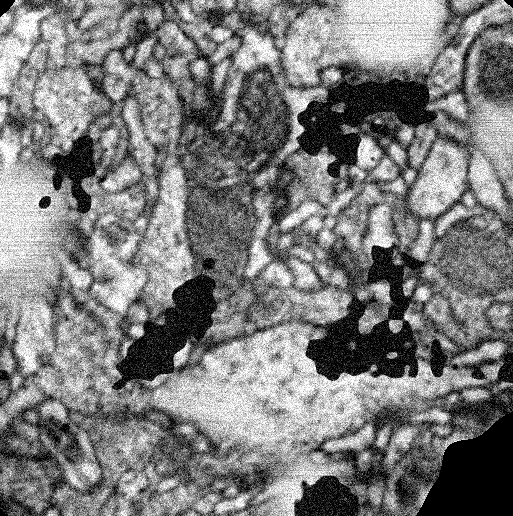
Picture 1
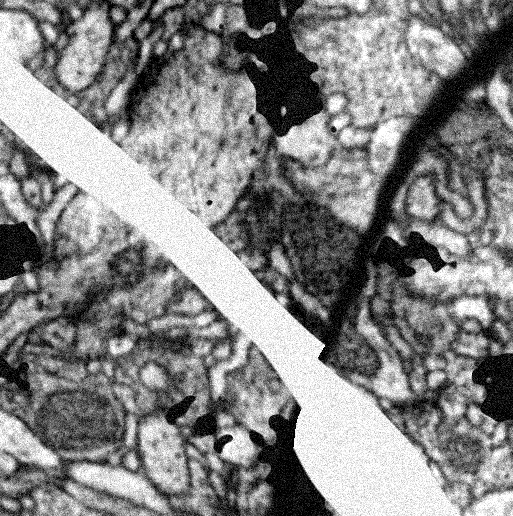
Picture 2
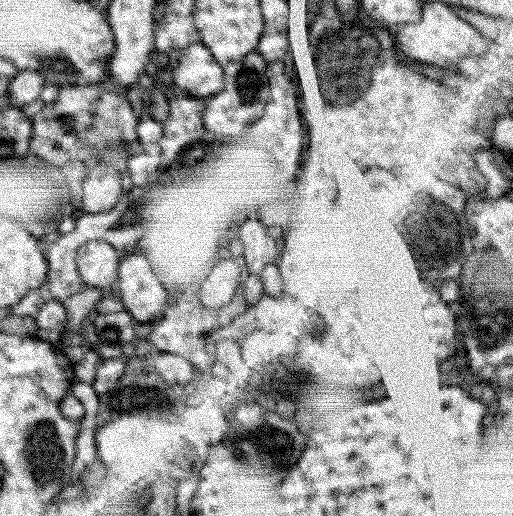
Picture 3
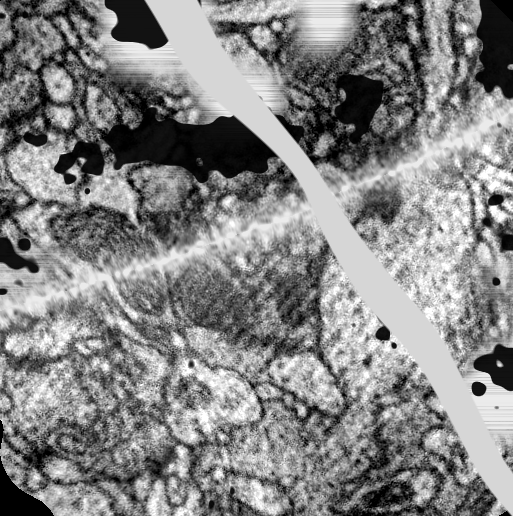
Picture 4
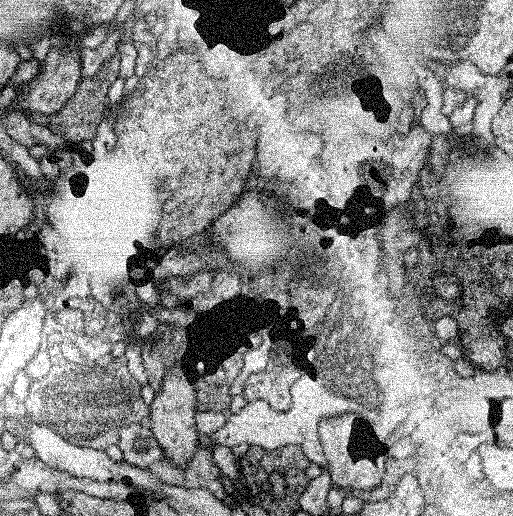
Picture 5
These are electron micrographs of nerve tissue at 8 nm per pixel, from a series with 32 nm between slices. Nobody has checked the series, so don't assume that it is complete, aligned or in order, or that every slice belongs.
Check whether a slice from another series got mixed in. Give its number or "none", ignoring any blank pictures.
3

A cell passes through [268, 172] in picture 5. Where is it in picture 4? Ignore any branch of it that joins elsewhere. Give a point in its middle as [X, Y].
[303, 373]

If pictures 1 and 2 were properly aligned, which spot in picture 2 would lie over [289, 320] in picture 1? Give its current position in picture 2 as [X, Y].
[219, 229]

